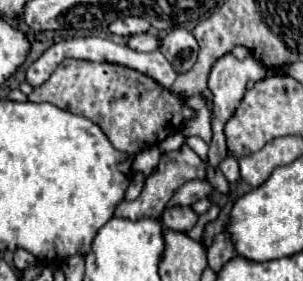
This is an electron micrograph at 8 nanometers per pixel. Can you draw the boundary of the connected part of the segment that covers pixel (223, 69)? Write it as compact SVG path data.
M231 54L221 56L209 74L209 90L213 92L211 104L213 104L213 150L209 152L209 162L217 166L225 156L227 156L227 144L225 144L225 124L227 120L231 120L231 116L235 114L235 108L239 108L243 96L245 96L245 86L249 80L263 80L263 72L267 72L267 68L263 68L263 64L259 64L259 60L255 60L255 56L247 56L243 62L233 58Z

